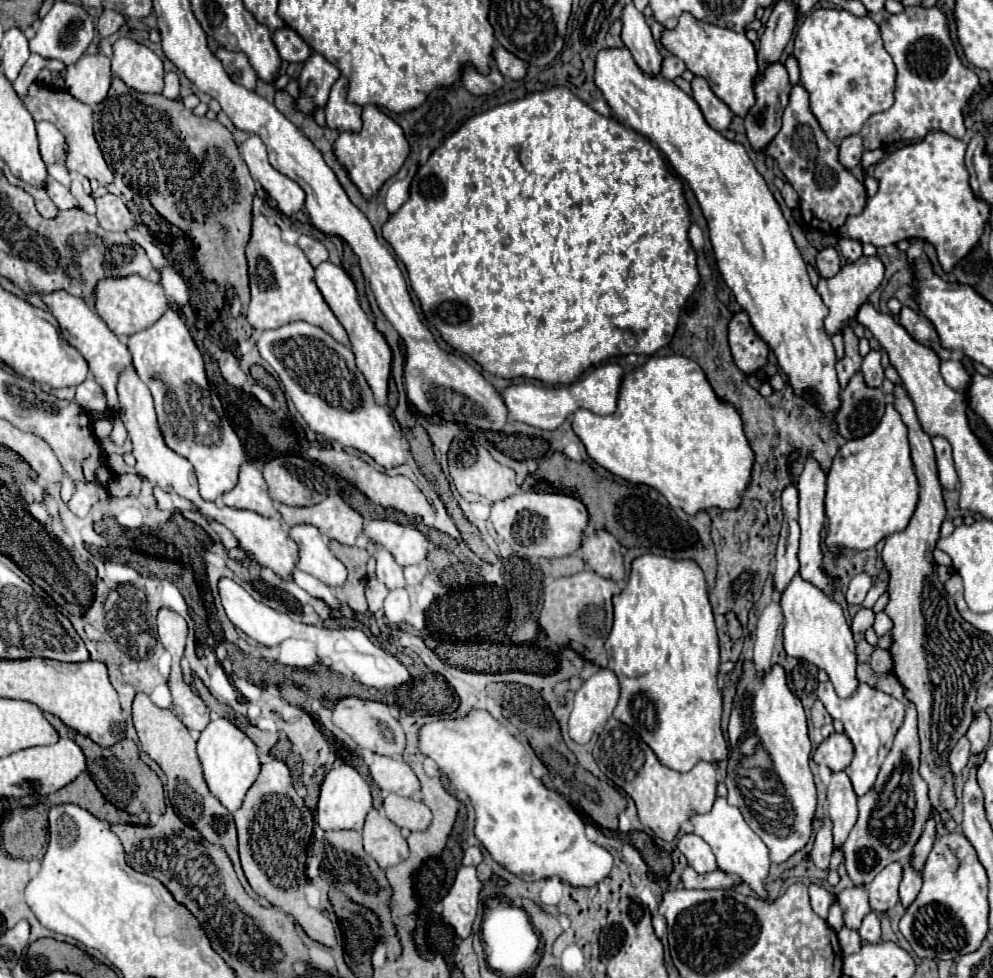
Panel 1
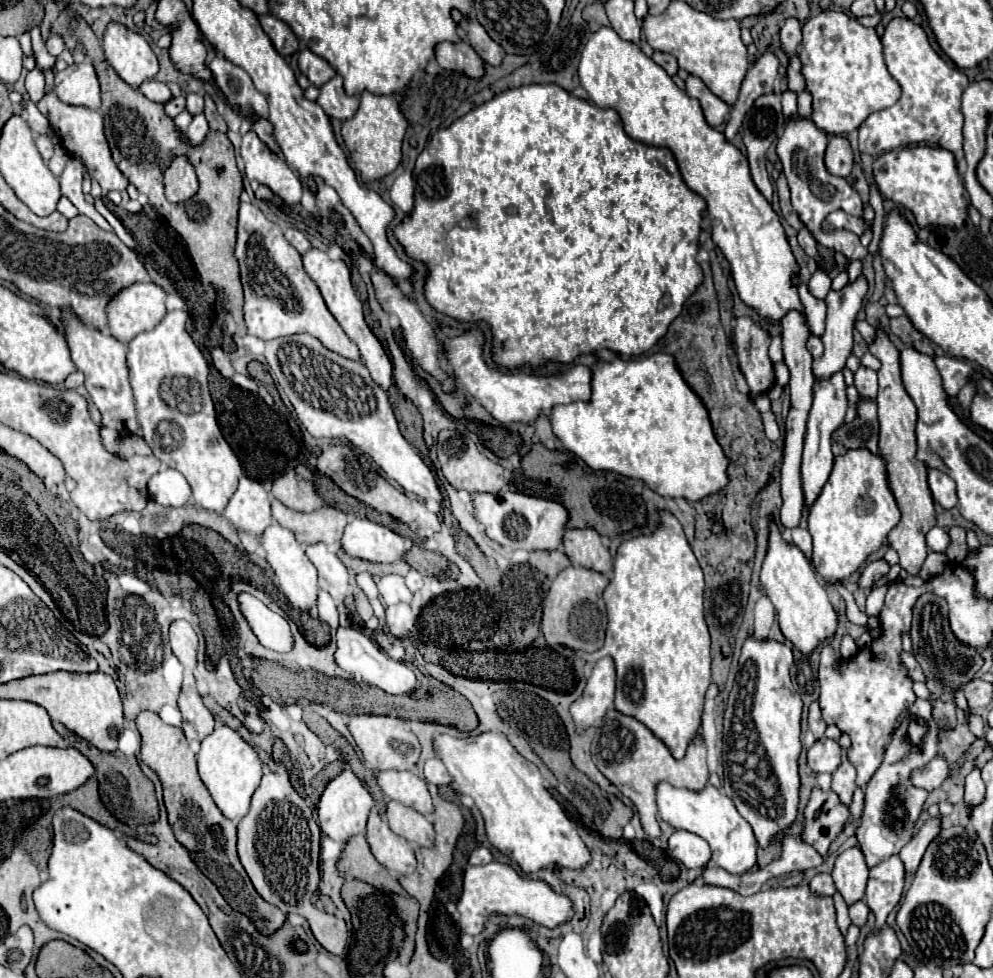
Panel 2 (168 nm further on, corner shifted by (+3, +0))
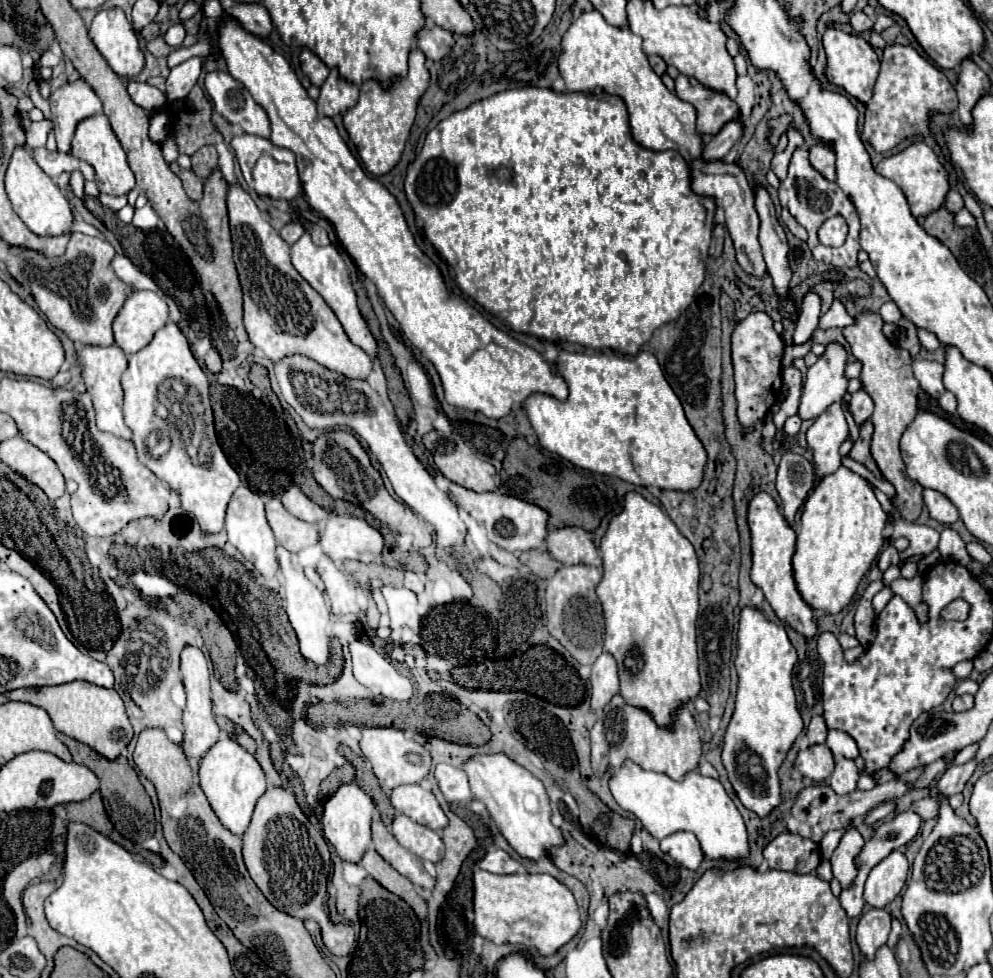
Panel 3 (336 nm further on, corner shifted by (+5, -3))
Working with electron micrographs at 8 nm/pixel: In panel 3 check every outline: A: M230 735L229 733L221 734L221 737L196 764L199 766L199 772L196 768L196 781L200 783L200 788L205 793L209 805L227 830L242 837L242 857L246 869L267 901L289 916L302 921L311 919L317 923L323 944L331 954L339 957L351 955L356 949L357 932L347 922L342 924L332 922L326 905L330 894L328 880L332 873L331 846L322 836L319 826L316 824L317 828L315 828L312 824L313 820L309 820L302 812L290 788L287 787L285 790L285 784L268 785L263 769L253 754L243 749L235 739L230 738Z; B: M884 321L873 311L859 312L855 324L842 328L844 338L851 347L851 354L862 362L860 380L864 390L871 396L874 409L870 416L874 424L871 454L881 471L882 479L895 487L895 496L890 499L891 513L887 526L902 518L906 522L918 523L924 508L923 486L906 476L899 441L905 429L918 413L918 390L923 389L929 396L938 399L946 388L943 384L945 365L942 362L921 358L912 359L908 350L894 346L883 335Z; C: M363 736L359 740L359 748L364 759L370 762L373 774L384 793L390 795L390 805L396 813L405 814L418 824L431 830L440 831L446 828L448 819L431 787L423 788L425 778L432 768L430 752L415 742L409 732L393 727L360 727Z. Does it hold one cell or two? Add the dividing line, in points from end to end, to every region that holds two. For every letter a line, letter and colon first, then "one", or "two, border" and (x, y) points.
A: two, border (268, 785), (255, 801), (250, 820), (242, 836)
B: two, border (912, 359), (912, 371), (920, 388)
C: two, border (422, 783), (402, 783), (396, 785), (388, 792)

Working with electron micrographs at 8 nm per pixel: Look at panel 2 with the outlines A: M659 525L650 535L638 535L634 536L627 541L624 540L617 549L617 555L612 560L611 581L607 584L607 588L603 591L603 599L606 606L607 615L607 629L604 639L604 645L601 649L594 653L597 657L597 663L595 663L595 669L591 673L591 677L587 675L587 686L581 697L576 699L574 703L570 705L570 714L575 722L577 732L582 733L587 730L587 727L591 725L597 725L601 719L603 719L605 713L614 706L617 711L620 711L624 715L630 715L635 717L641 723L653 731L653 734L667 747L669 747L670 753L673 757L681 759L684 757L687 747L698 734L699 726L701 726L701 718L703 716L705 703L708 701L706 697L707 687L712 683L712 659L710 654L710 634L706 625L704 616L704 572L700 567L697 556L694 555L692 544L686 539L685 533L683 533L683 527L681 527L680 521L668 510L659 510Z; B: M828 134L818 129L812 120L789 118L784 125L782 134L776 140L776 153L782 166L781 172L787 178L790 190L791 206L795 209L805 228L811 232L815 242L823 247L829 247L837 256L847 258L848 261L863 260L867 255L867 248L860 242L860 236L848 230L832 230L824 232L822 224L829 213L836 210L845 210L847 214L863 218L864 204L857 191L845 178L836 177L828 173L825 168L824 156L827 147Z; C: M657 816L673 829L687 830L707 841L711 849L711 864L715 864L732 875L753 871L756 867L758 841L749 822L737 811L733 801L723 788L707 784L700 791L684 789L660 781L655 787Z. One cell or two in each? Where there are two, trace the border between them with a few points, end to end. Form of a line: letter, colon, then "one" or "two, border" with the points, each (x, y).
A: two, border (597, 657), (608, 655), (615, 666), (614, 705)
B: one
C: one

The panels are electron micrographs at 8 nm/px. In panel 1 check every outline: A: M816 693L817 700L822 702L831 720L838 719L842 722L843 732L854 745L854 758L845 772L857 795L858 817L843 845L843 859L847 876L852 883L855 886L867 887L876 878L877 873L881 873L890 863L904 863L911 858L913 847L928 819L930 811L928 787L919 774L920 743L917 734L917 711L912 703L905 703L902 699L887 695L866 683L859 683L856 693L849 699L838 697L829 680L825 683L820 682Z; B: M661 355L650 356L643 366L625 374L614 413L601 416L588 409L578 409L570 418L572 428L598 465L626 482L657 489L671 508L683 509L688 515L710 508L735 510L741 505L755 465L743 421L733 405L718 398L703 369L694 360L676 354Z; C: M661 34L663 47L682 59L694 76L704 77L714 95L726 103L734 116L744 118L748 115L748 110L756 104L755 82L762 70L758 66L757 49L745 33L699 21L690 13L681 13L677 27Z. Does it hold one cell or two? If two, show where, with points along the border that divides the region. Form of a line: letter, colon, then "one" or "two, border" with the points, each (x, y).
A: two, border (906, 703), (904, 718), (895, 733), (890, 750), (881, 763), (874, 783), (857, 798)
B: one
C: one

